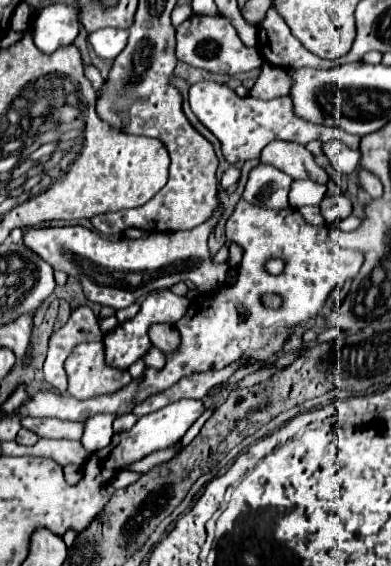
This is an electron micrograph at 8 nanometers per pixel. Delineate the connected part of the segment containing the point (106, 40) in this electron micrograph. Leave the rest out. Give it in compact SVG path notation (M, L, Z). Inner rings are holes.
M98 29L96 31L96 55L100 57L116 57L128 41L126 29Z

